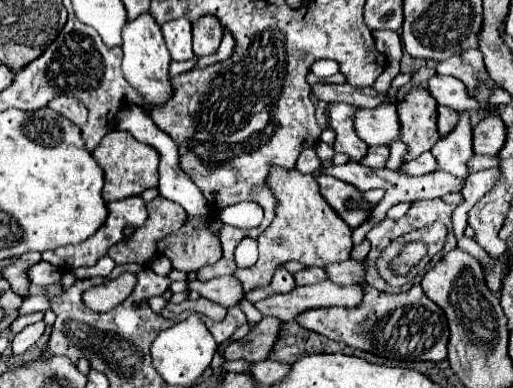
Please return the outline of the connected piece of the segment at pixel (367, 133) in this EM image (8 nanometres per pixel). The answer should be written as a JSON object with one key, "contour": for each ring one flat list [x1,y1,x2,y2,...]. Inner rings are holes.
{"contour":[[385,102,371,110,357,110,353,126,367,146,389,146,399,140,399,120,393,102]]}

